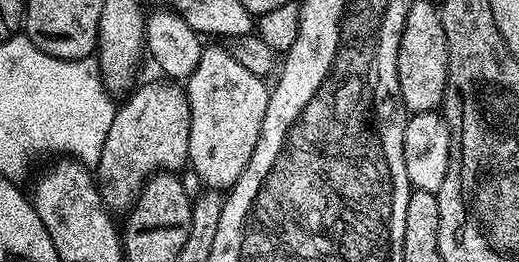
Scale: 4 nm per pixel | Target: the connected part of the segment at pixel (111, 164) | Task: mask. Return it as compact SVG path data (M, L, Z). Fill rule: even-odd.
M159 81L163 82L136 85L130 93L131 99L116 109L113 124L109 124L97 167L99 194L108 211L126 211L134 206L148 178L160 172L179 172L188 165L190 106L187 91L174 81Z

